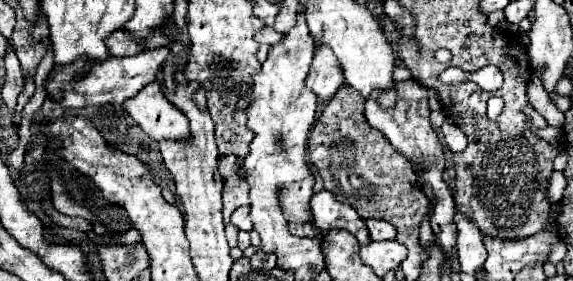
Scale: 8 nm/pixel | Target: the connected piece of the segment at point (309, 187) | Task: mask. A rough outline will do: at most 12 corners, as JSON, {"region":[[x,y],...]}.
{"region":[[315,174],[281,188],[293,236],[315,238],[311,196]]}

